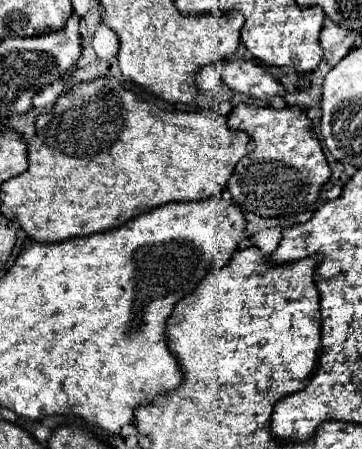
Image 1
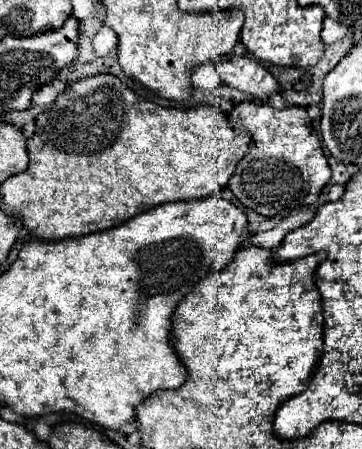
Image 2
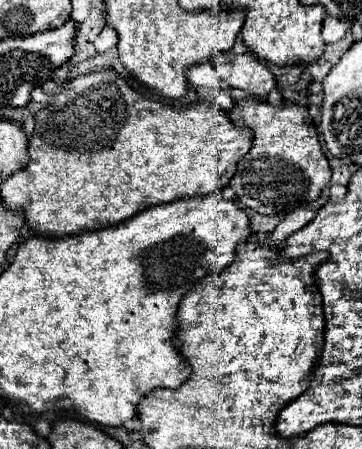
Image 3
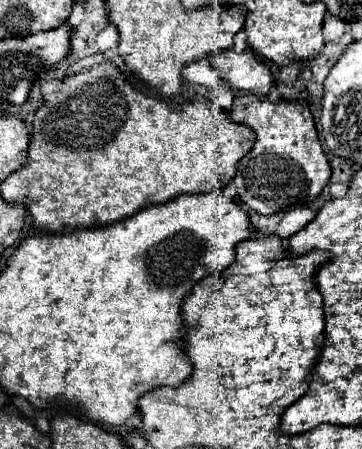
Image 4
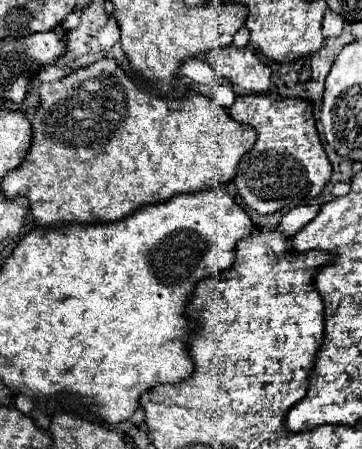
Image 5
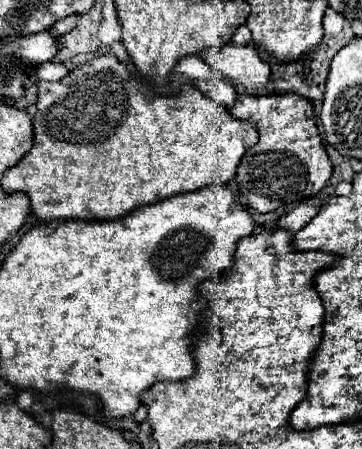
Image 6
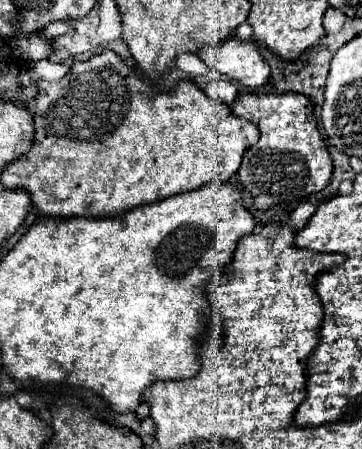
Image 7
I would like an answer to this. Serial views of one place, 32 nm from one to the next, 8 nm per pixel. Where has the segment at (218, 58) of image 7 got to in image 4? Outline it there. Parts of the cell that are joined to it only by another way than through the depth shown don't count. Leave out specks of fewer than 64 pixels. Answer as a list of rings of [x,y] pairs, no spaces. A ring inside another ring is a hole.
[[[232,48],[214,52],[214,56],[210,56],[210,62],[220,78],[226,80],[234,90],[266,96],[274,86],[272,72],[264,62],[258,60],[258,56],[254,56],[252,50],[246,50],[242,54],[236,54]]]

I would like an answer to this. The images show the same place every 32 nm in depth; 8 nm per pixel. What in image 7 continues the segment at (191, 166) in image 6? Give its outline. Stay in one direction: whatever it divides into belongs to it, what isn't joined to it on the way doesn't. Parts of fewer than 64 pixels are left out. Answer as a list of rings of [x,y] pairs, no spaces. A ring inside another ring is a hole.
[[[110,50],[90,58],[86,62],[74,64],[70,68],[70,72],[58,82],[46,82],[46,80],[38,82],[34,128],[36,128],[36,134],[34,134],[34,144],[32,144],[30,152],[20,156],[20,160],[10,164],[2,172],[2,184],[4,184],[6,190],[26,190],[32,198],[32,206],[38,210],[38,216],[42,216],[42,218],[50,218],[50,216],[52,218],[78,218],[78,216],[110,218],[110,216],[124,214],[126,210],[132,210],[132,208],[142,206],[142,204],[152,204],[152,202],[170,198],[174,194],[198,190],[198,188],[202,188],[204,184],[210,184],[210,182],[228,182],[238,172],[244,152],[250,146],[254,146],[258,142],[258,136],[260,136],[256,126],[252,126],[250,122],[246,122],[242,118],[232,116],[232,110],[226,104],[210,98],[194,82],[180,82],[176,86],[176,90],[172,90],[168,94],[154,94],[150,86],[146,86],[138,76],[134,76],[134,72],[126,66],[126,62]]]

